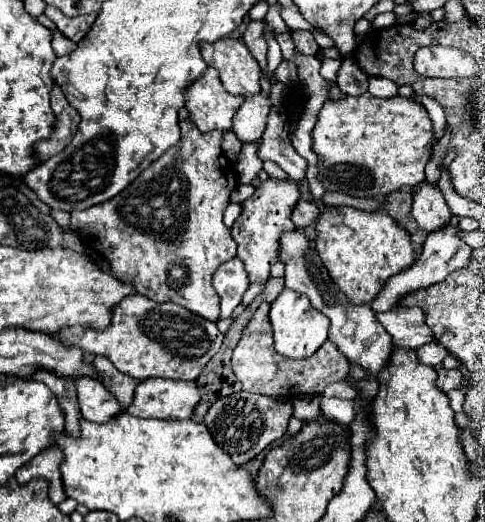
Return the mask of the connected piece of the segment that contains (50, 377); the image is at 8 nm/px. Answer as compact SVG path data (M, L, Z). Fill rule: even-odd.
M43 370L43 372L37 372L33 376L33 380L39 380L43 384L47 384L55 396L61 400L61 408L65 412L65 430L69 436L77 438L81 428L79 428L79 420L81 420L81 414L79 414L79 402L77 402L77 392L75 392L75 384L65 380L65 378L57 378L55 374Z

